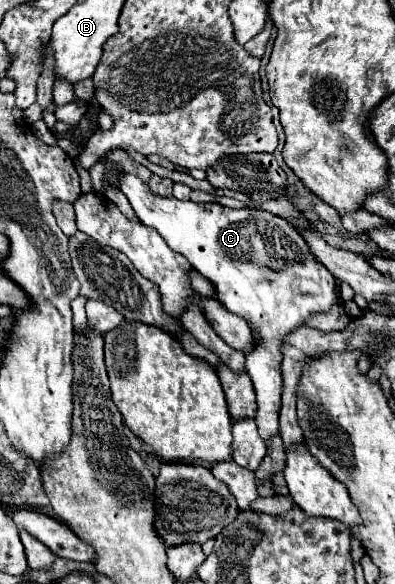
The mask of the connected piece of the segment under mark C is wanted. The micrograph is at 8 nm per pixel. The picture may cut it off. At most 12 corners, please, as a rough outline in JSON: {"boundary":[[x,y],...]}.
{"boundary":[[117,188],[261,334],[247,354],[279,434],[281,340],[335,304],[297,230],[255,208]]}

